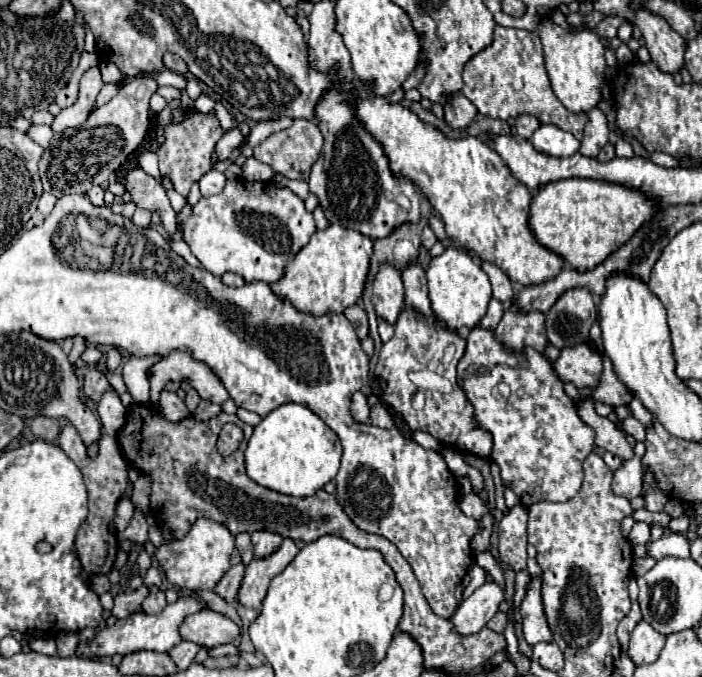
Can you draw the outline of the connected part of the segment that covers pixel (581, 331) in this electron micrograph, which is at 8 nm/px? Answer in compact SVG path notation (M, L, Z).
M570 289L546 313L546 335L558 349L588 341L590 325L596 319L594 297L586 289Z

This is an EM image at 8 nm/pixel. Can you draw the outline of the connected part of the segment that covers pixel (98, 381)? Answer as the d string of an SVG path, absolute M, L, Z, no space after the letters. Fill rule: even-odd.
M92 369L92 371L86 373L86 377L84 377L84 393L92 401L98 401L102 391L106 391L108 387L110 387L110 383L106 381L106 377L98 369Z

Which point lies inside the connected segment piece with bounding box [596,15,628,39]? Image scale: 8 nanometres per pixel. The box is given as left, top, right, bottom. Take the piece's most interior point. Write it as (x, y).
(607, 28)

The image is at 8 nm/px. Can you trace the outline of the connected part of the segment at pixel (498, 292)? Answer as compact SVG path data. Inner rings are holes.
M484 261L482 265L482 271L490 277L490 283L492 283L492 297L506 303L506 299L512 299L514 293L512 293L512 287L510 287L510 279L508 275L494 263L488 263Z

